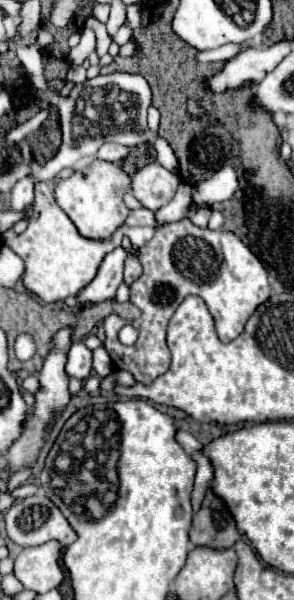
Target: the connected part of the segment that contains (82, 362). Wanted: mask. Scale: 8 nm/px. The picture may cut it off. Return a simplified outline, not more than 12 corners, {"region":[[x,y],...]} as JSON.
{"region":[[81,340],[69,348],[65,372],[91,376],[91,350]]}

